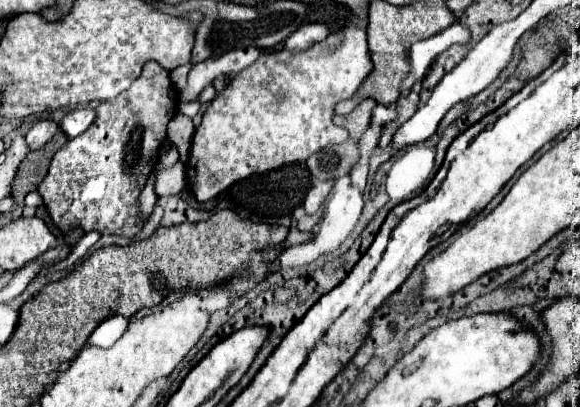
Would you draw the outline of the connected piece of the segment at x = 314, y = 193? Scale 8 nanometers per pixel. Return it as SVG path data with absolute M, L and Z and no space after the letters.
M327 179L327 181L319 181L317 185L313 185L313 187L309 189L309 193L307 193L307 197L305 197L305 203L303 203L303 207L305 207L305 211L307 211L309 215L313 215L313 213L323 205L323 201L325 201L325 197L329 195L331 187L333 187L333 179Z

